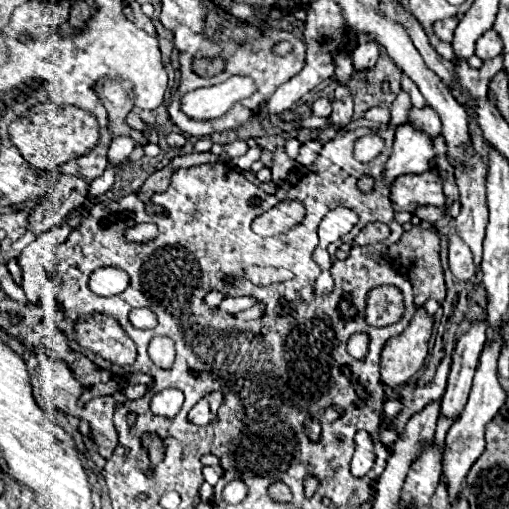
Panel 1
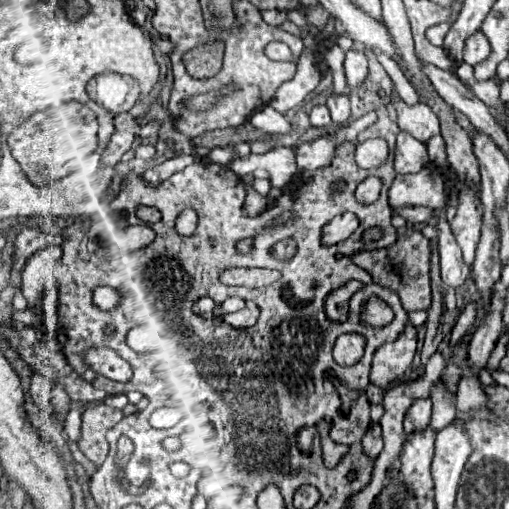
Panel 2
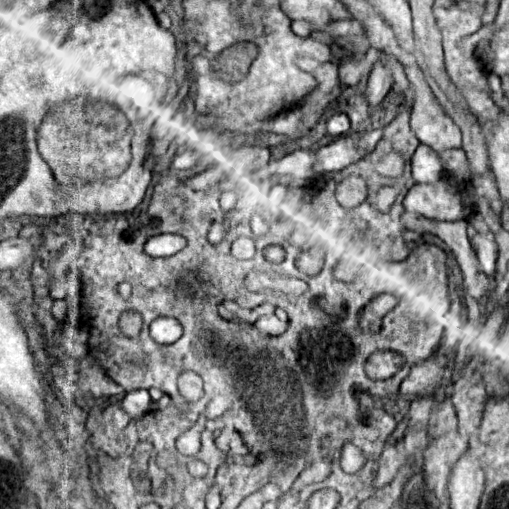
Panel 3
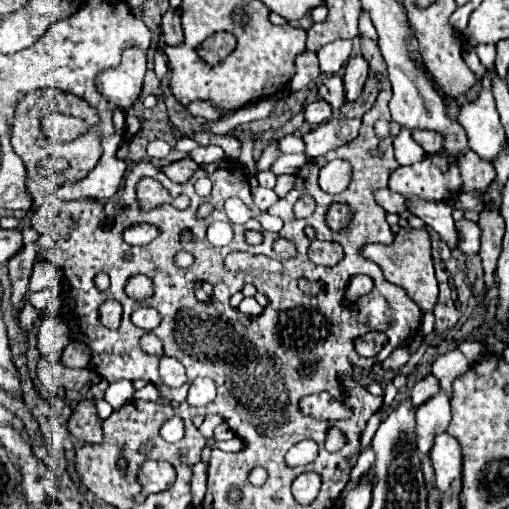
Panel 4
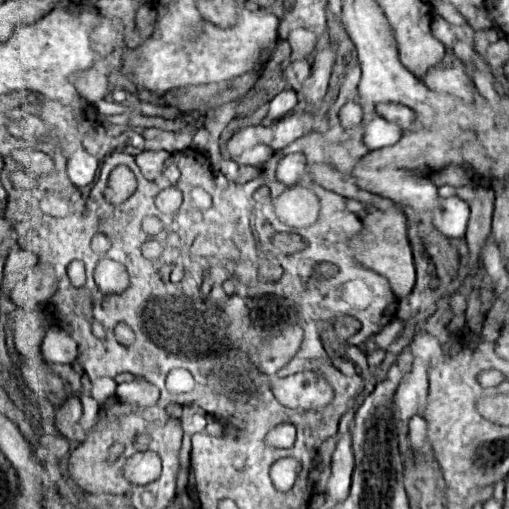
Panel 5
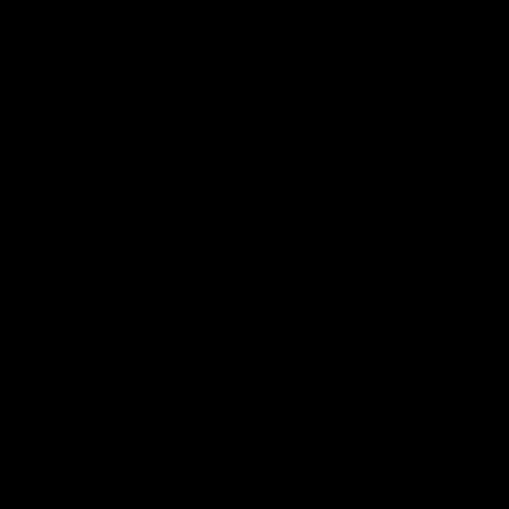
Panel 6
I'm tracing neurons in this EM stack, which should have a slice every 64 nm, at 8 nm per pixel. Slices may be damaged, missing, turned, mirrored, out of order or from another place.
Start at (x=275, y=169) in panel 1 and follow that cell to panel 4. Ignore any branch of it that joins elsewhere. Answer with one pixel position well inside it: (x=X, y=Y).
(x=292, y=144)

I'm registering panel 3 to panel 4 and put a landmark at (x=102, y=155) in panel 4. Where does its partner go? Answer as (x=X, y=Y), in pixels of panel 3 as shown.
(x=128, y=165)

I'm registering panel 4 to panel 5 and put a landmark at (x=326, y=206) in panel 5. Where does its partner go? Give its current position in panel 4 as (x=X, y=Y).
(x=367, y=215)

